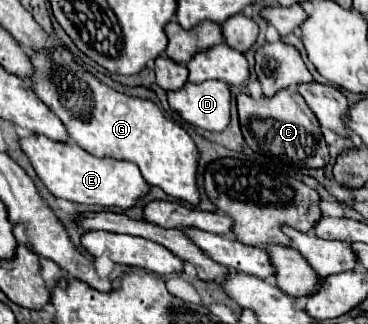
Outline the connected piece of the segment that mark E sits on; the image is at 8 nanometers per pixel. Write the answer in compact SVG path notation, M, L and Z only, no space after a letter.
M42 134L24 136L18 140L22 152L28 156L32 168L36 170L42 184L56 196L80 204L100 204L106 208L118 206L122 210L134 206L134 202L148 192L140 170L132 162L114 160L114 158L96 158L82 150L78 144L56 142Z

